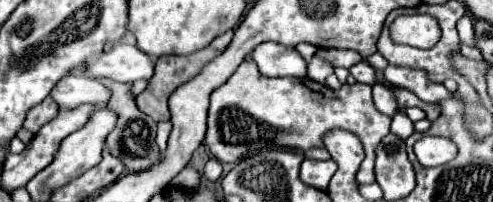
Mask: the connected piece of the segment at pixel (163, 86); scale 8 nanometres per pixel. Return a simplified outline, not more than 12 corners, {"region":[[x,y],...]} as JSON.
{"region":[[233,30],[189,56],[161,56],[137,100],[155,122],[169,120],[167,98],[201,72]]}

